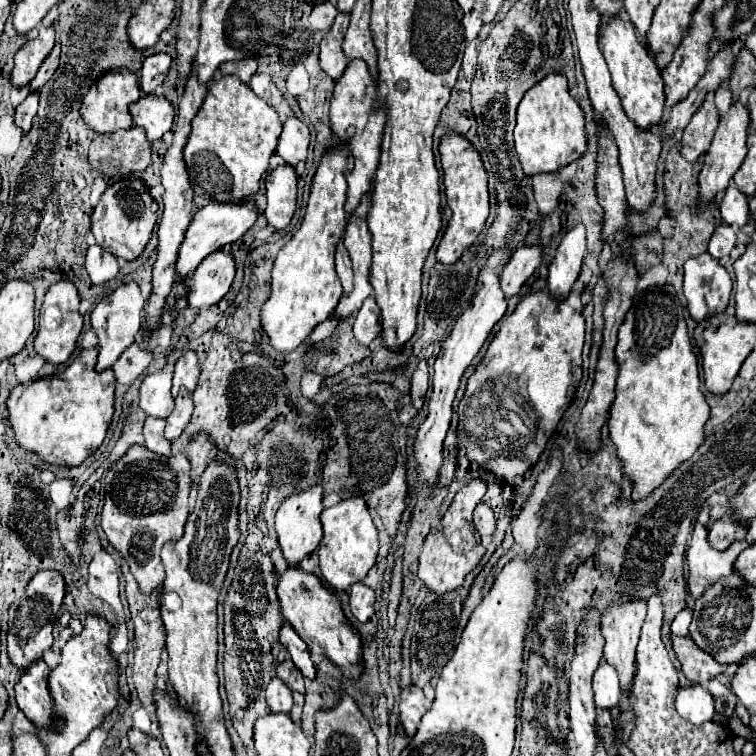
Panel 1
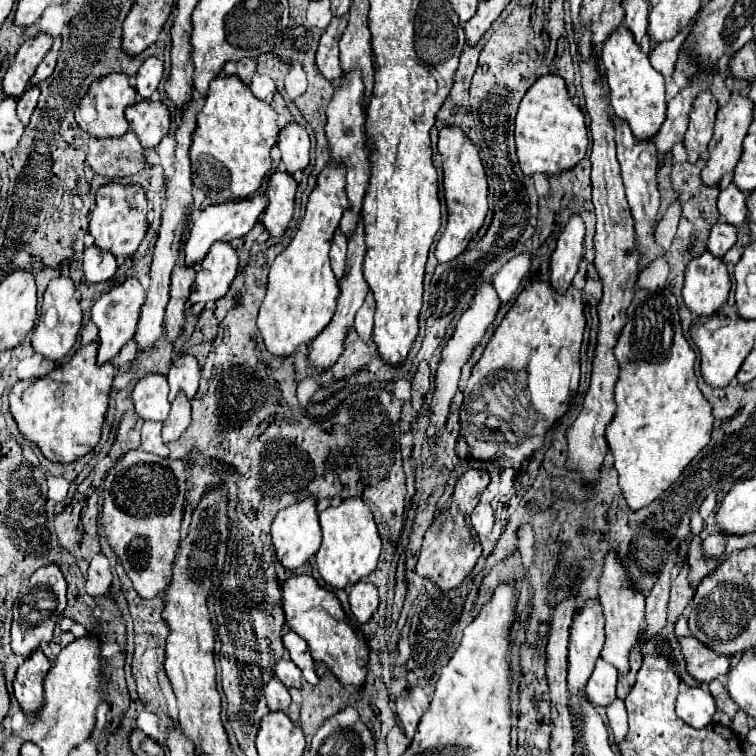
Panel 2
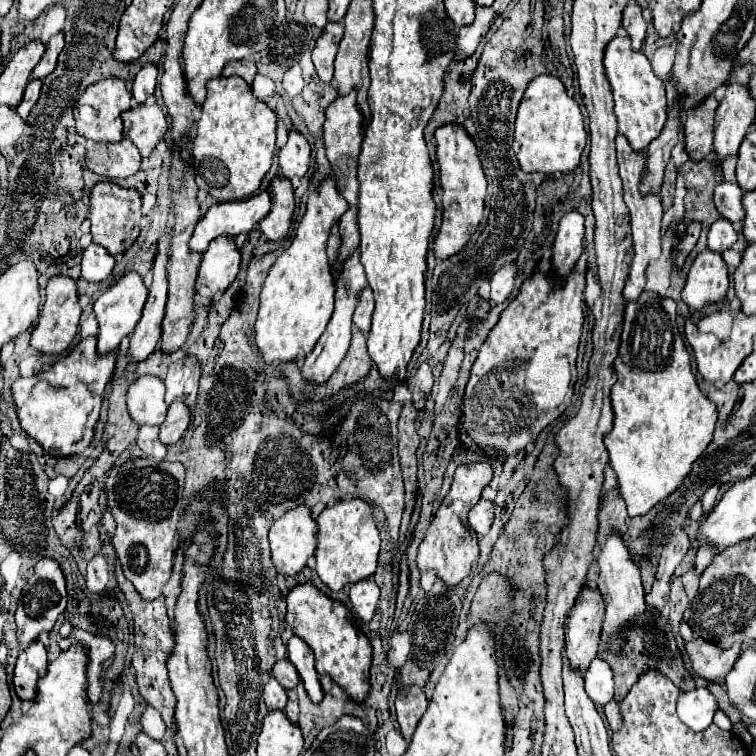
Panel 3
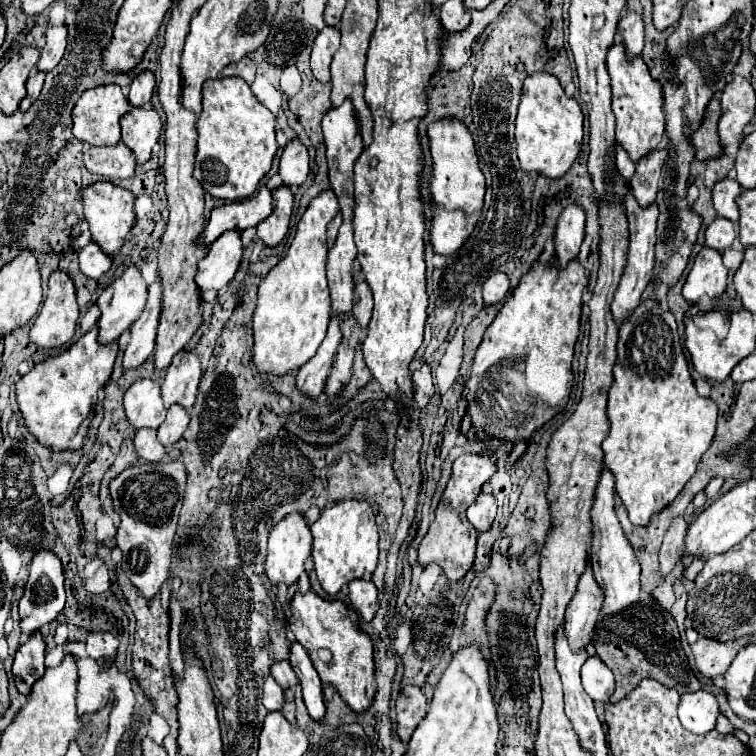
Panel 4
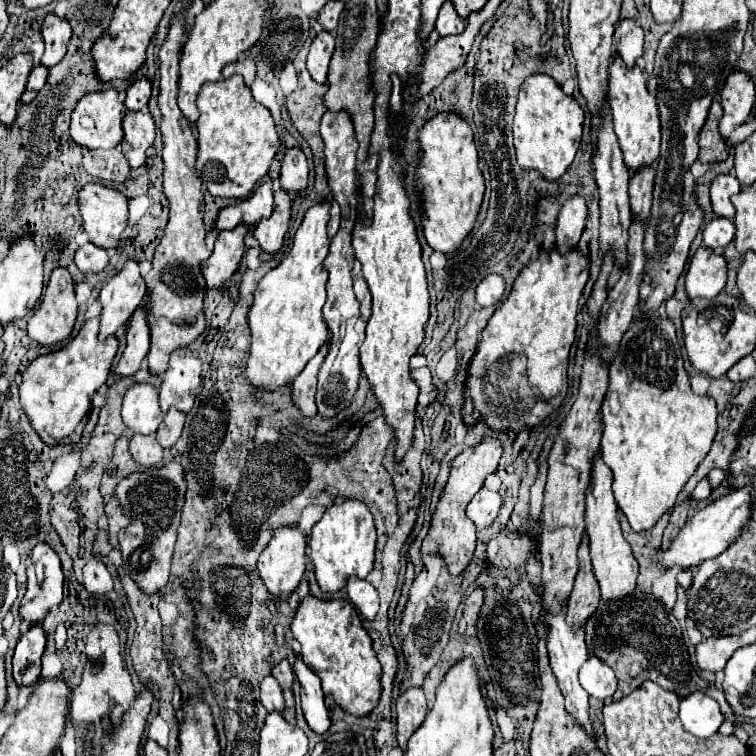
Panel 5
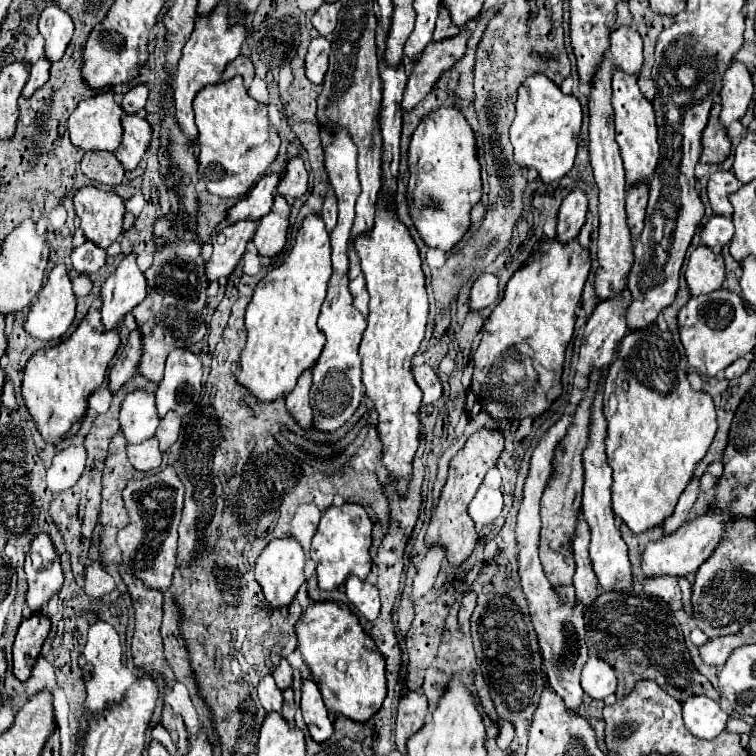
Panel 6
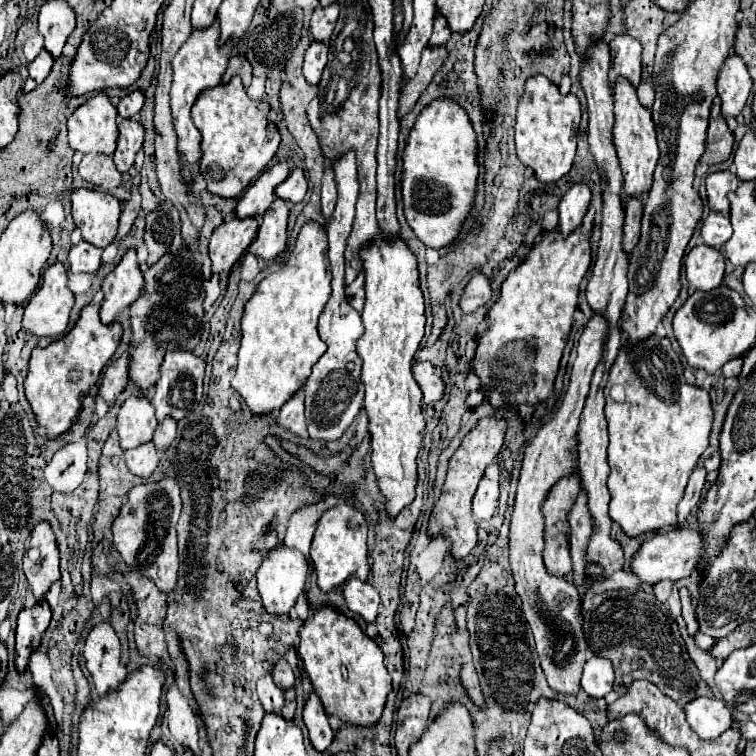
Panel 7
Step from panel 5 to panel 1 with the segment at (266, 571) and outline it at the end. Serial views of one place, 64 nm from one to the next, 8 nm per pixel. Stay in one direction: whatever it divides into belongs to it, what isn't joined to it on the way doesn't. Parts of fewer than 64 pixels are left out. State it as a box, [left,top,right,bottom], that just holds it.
[274,484,324,564]

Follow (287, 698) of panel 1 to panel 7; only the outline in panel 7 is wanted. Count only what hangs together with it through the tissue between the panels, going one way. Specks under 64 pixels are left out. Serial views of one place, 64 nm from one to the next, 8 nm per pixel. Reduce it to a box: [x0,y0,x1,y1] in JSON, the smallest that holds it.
[258,674,284,714]

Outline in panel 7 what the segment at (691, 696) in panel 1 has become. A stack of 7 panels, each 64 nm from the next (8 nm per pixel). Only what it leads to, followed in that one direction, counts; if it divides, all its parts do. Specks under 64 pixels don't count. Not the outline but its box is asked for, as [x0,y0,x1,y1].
[684,698,732,740]

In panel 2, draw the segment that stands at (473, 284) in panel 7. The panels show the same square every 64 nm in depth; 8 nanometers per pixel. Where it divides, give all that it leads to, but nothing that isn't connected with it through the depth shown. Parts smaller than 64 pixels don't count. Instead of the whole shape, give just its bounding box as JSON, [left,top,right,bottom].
[494,252,532,302]

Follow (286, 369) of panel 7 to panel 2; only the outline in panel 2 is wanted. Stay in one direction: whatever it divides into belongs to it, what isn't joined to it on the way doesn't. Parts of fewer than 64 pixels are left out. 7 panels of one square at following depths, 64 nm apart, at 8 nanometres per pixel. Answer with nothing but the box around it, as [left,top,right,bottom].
[258,162,348,356]

